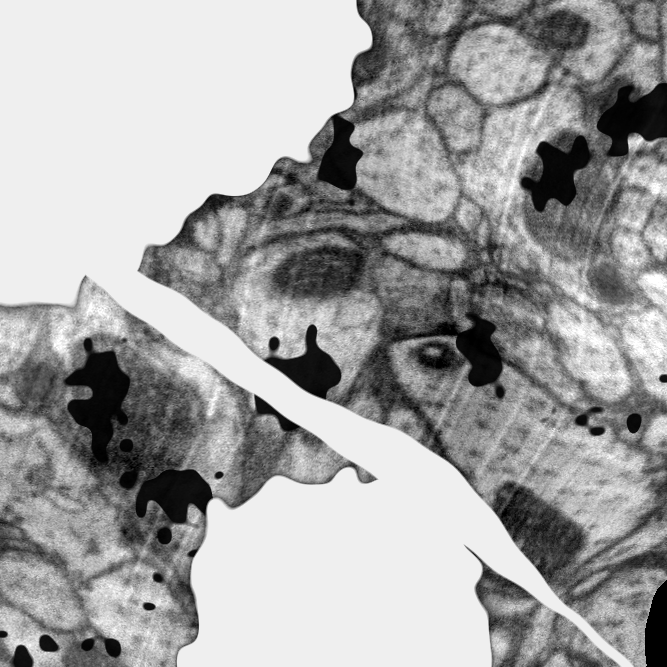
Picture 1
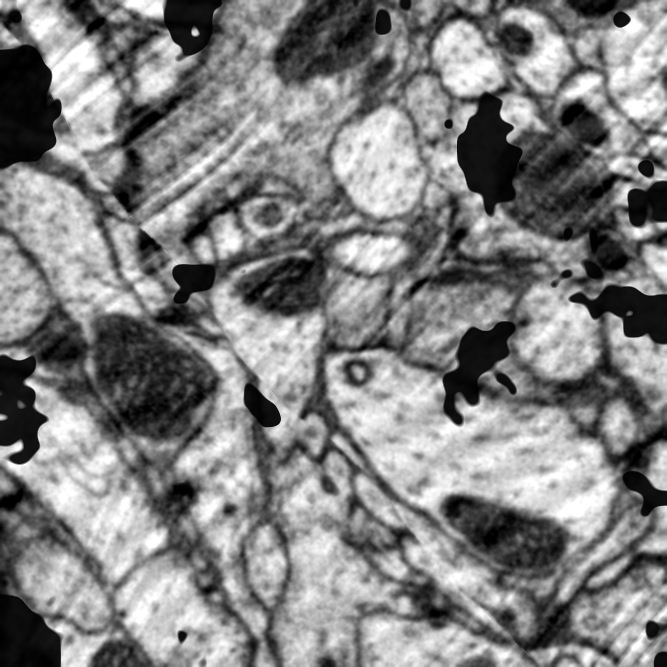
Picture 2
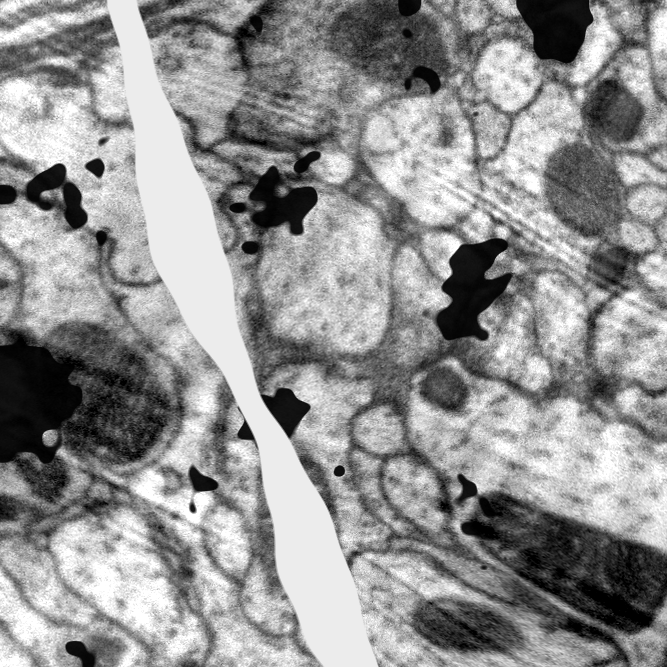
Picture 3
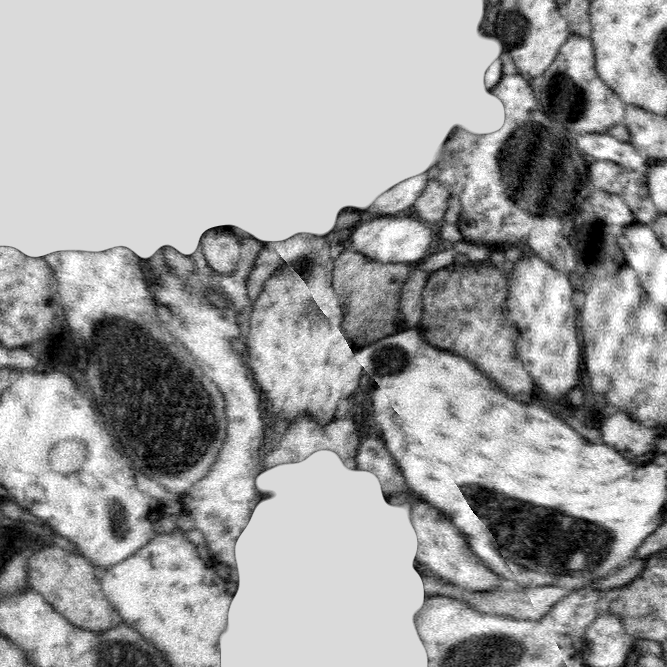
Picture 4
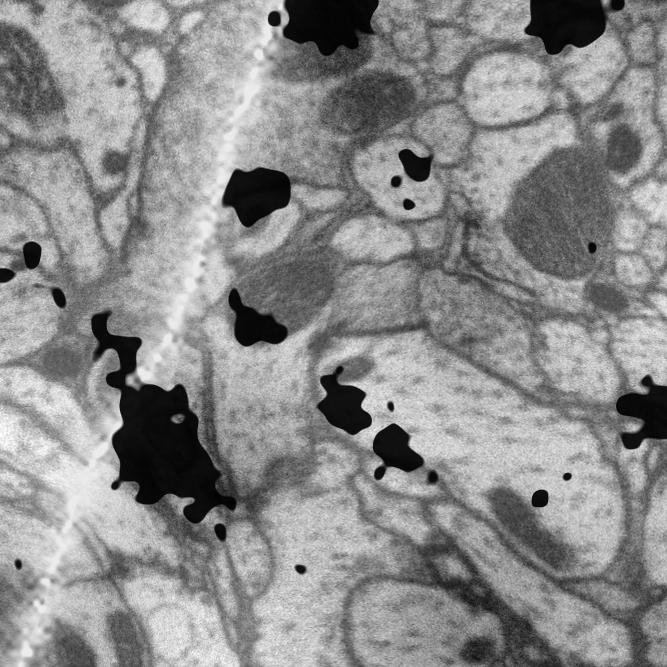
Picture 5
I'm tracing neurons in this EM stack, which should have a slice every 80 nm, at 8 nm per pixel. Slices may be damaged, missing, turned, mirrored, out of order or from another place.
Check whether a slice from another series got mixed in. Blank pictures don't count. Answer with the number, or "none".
none

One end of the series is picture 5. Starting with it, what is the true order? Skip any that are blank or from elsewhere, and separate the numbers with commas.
5, 2, 1, 4, 3

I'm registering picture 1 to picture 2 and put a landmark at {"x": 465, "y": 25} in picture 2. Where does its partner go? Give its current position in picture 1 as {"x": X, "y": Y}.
{"x": 500, "y": 33}

